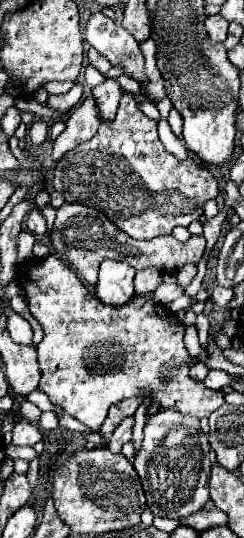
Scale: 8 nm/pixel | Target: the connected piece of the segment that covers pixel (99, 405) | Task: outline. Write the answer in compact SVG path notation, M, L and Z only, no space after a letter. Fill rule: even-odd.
M48 255L46 259L32 261L28 265L22 265L18 271L16 281L24 289L24 297L28 303L28 309L32 317L42 325L44 339L36 347L38 351L38 365L40 365L40 391L44 391L50 401L58 407L62 407L68 415L76 417L80 423L84 423L90 429L98 429L106 415L110 405L138 395L142 389L152 389L152 399L146 399L150 405L152 401L160 401L162 409L172 407L184 415L194 415L198 419L208 417L212 411L224 405L224 395L220 391L206 389L204 383L192 381L188 377L190 367L178 367L174 371L174 377L170 381L162 381L158 377L158 371L164 363L176 363L182 365L190 359L186 347L184 347L184 327L176 319L176 315L160 303L154 303L148 297L132 297L130 303L122 307L110 307L100 303L78 279L78 275L56 255Z

